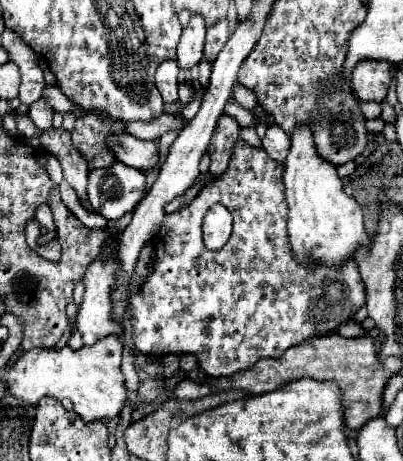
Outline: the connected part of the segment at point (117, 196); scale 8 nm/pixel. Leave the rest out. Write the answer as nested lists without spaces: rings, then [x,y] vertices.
[[[115,162],[111,168],[99,168],[89,174],[87,200],[95,212],[107,220],[117,220],[135,210],[145,196],[145,188],[145,172]]]

